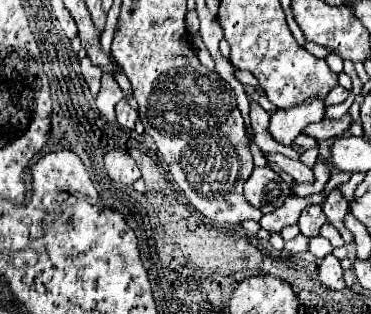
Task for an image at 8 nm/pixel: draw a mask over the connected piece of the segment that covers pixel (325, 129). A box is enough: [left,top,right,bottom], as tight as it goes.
[303,113,353,141]

